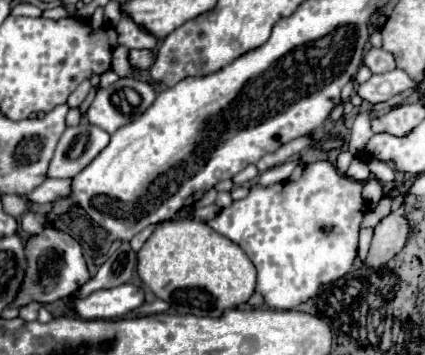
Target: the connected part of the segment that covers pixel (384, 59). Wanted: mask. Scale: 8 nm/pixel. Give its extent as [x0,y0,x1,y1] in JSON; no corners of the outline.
[364,47,396,73]

